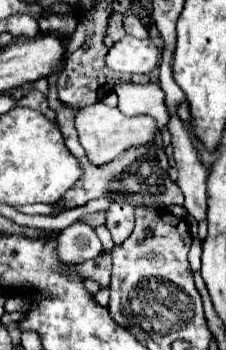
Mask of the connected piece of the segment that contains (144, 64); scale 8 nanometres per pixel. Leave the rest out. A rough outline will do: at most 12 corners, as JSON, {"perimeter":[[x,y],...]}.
{"perimeter":[[124,36],[106,62],[116,72],[150,74],[160,60],[146,38]]}

